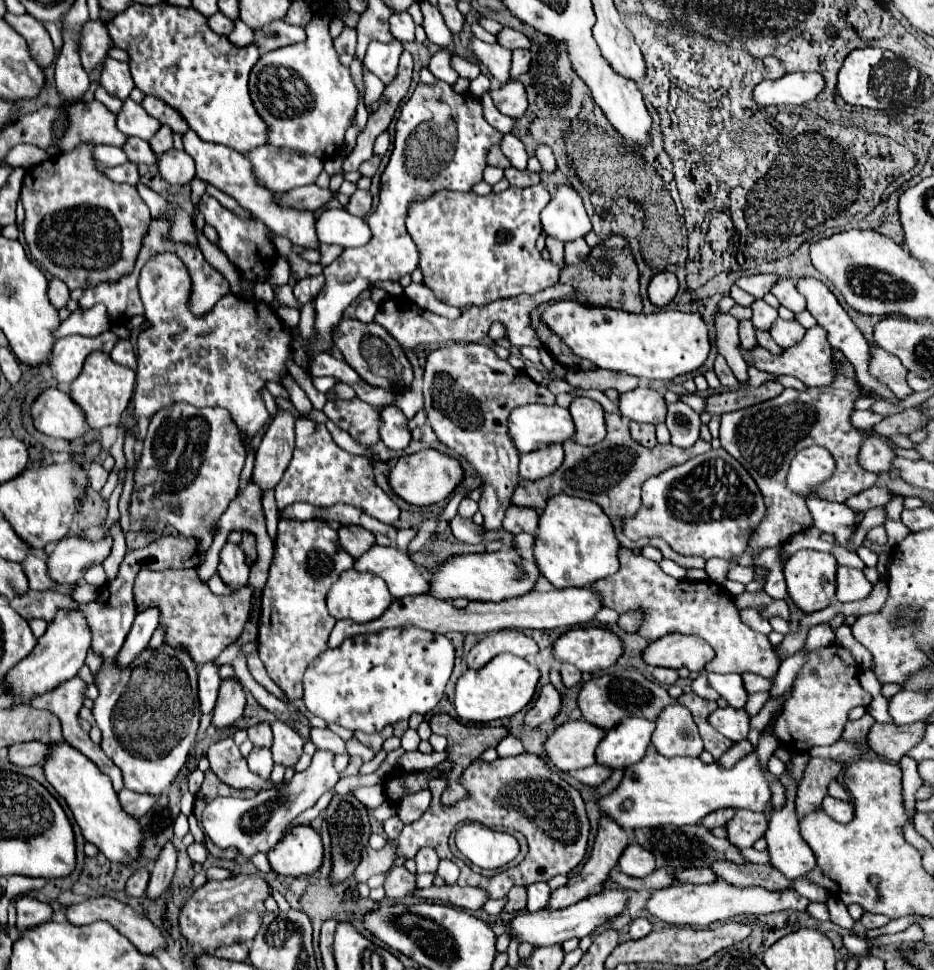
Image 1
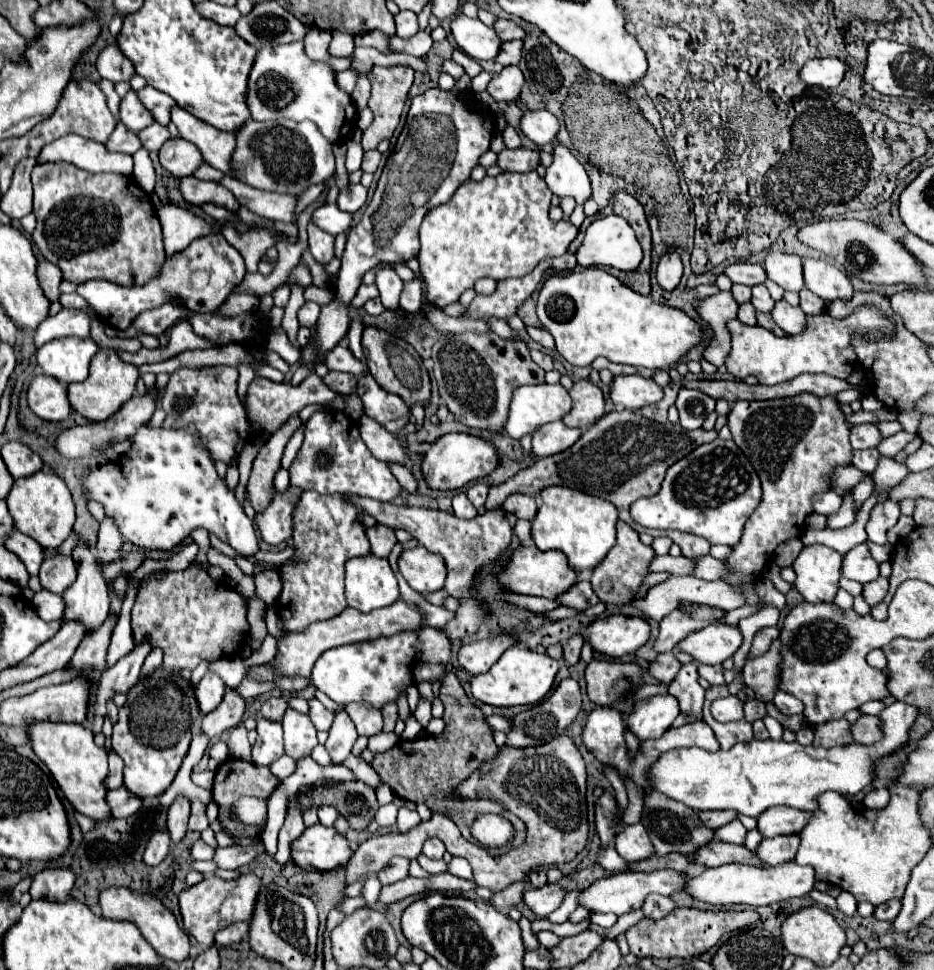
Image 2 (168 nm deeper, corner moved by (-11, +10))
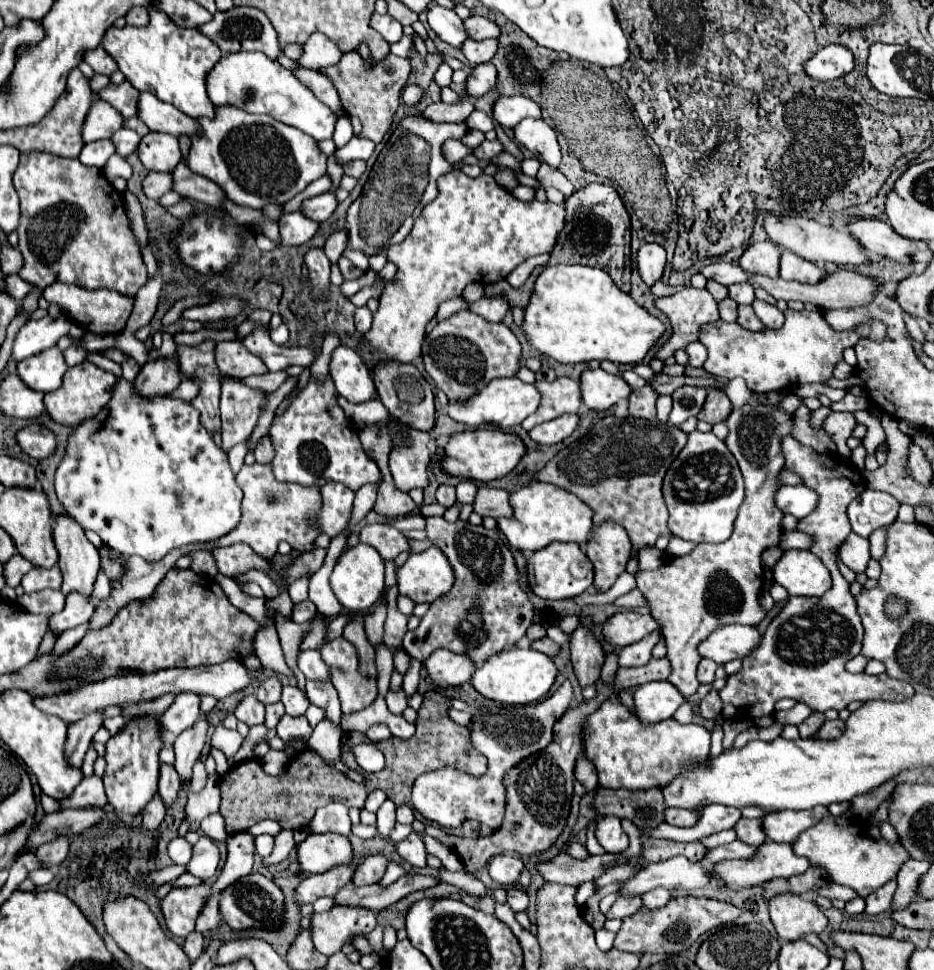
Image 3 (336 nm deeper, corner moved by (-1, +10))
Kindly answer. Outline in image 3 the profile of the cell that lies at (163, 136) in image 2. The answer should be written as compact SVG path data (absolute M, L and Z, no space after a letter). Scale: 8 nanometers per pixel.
M121 128L121 130L117 130L111 136L111 142L115 146L115 152L119 156L123 156L123 158L129 156L129 154L133 154L137 150L139 140L141 140L141 136L137 132L133 132L133 130L127 130L127 128Z

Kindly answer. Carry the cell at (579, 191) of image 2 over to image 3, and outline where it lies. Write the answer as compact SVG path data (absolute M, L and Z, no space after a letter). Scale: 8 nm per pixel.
M543 118L521 120L521 124L513 128L513 136L523 148L537 154L543 162L551 164L553 168L559 166L561 150L557 144L557 134Z

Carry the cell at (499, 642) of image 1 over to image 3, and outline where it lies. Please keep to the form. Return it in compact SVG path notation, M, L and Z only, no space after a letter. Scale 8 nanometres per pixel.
M449 650L433 652L425 660L425 668L427 668L429 680L439 692L469 682L475 672L475 664L465 654L453 654Z

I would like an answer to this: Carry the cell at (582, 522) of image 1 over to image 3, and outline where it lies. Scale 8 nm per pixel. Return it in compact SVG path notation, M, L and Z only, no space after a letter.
M535 482L519 488L509 496L509 502L513 508L513 516L497 518L497 526L505 534L507 542L521 552L537 552L555 540L585 544L593 530L593 512L577 496L547 482Z

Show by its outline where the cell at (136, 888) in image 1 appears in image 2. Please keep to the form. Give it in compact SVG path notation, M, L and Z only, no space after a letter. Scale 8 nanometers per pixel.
M159 830L151 836L151 840L147 844L147 850L143 854L143 862L147 866L159 866L165 860L165 856L169 854L169 850L171 850L169 834L165 830Z

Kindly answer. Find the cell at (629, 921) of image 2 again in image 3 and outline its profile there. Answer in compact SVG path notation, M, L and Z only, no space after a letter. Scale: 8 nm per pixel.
M631 896L629 900L625 898L617 898L617 902L609 908L609 912L605 914L607 918L625 918L637 912L637 908L641 908L641 896Z

